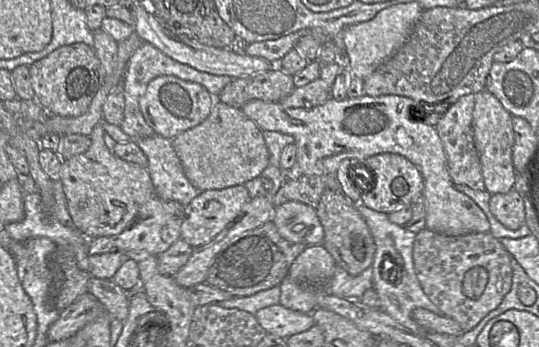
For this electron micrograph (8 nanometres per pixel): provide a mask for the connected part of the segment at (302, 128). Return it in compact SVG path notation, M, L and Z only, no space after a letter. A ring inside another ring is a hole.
M364 95L361 97L346 98L344 100L338 101L331 97L325 103L313 108L287 108L278 102L265 102L262 100L252 100L245 103L240 109L248 118L254 121L262 131L277 131L284 134L288 134L294 138L294 143L297 146L297 159L296 159L295 170L298 174L335 175L340 162L344 159L365 159L369 156L381 154L381 153L399 154L407 158L414 165L416 165L422 174L423 182L424 182L423 196L426 202L426 228L448 236L460 236L460 235L465 235L469 233L489 232L490 224L485 213L481 210L481 208L479 208L479 206L471 198L469 198L462 192L459 192L455 188L455 184L452 182L448 173L448 169L446 167L446 156L444 153L442 142L436 131L436 128L431 125L425 124L420 120L420 118L423 118L422 105L420 106L416 104L416 102L413 101L411 98L399 96L399 95L380 95L375 97Z

